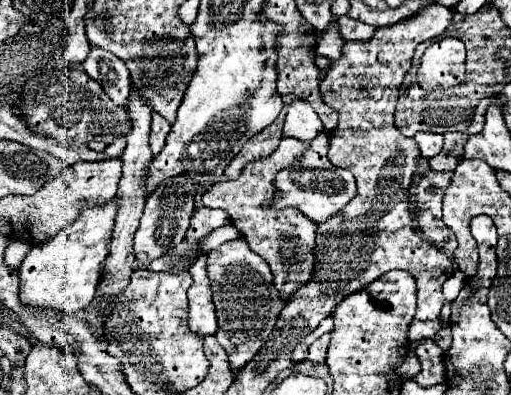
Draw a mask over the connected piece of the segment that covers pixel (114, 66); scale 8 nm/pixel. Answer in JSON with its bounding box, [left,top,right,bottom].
[82,48,132,106]

